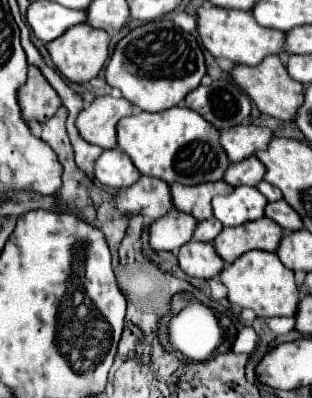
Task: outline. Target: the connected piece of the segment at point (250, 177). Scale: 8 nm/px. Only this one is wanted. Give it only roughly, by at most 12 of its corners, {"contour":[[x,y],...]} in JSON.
{"contour":[[251,155],[231,163],[223,181],[231,187],[257,185],[263,163]]}

